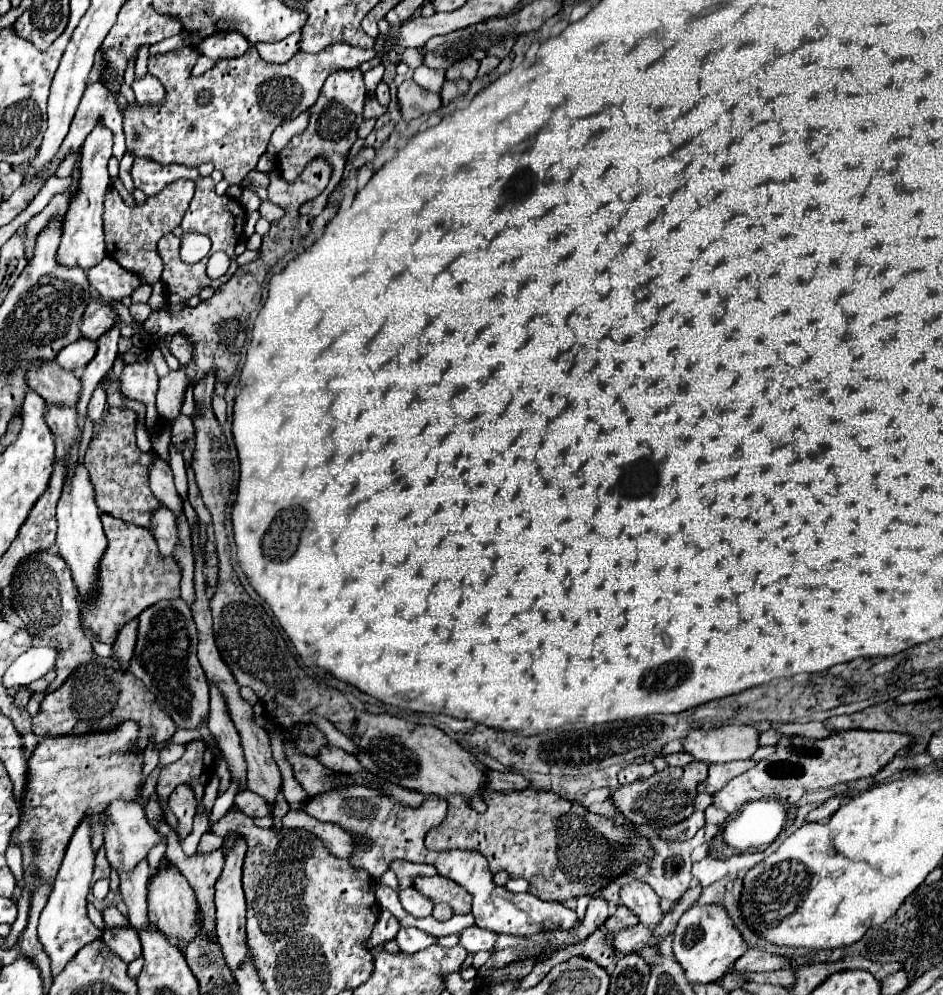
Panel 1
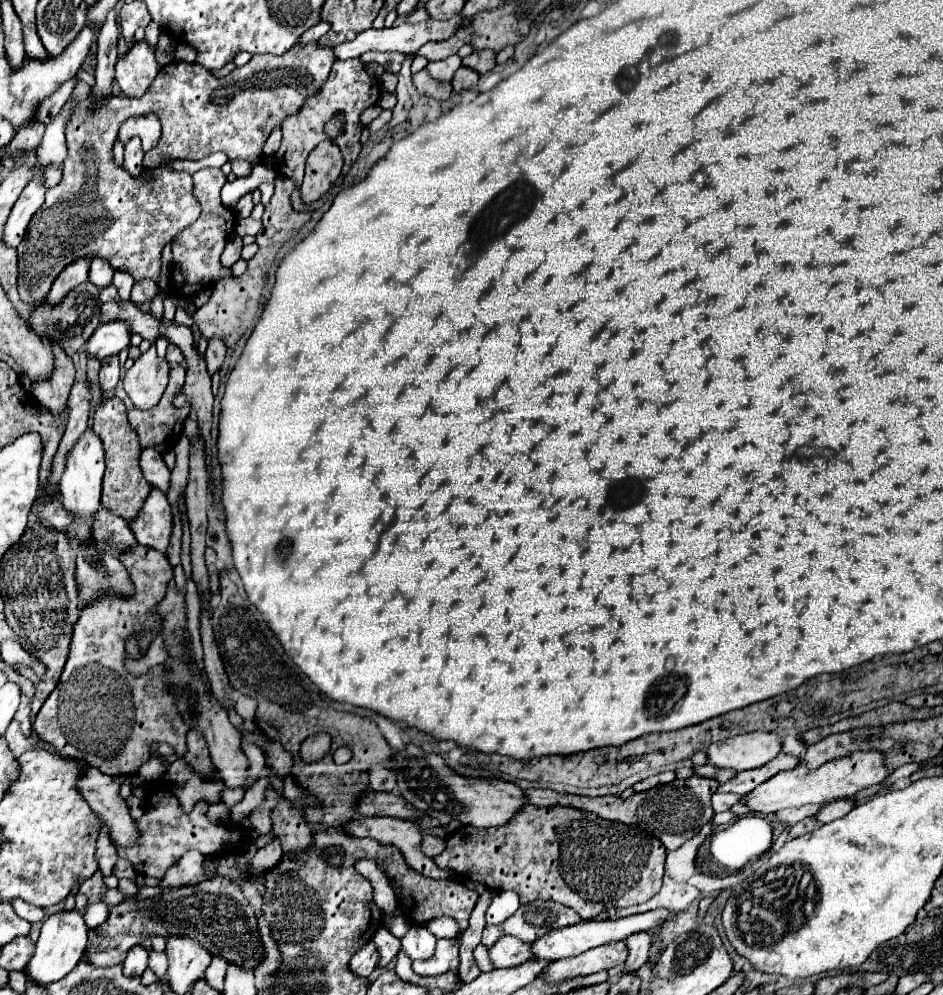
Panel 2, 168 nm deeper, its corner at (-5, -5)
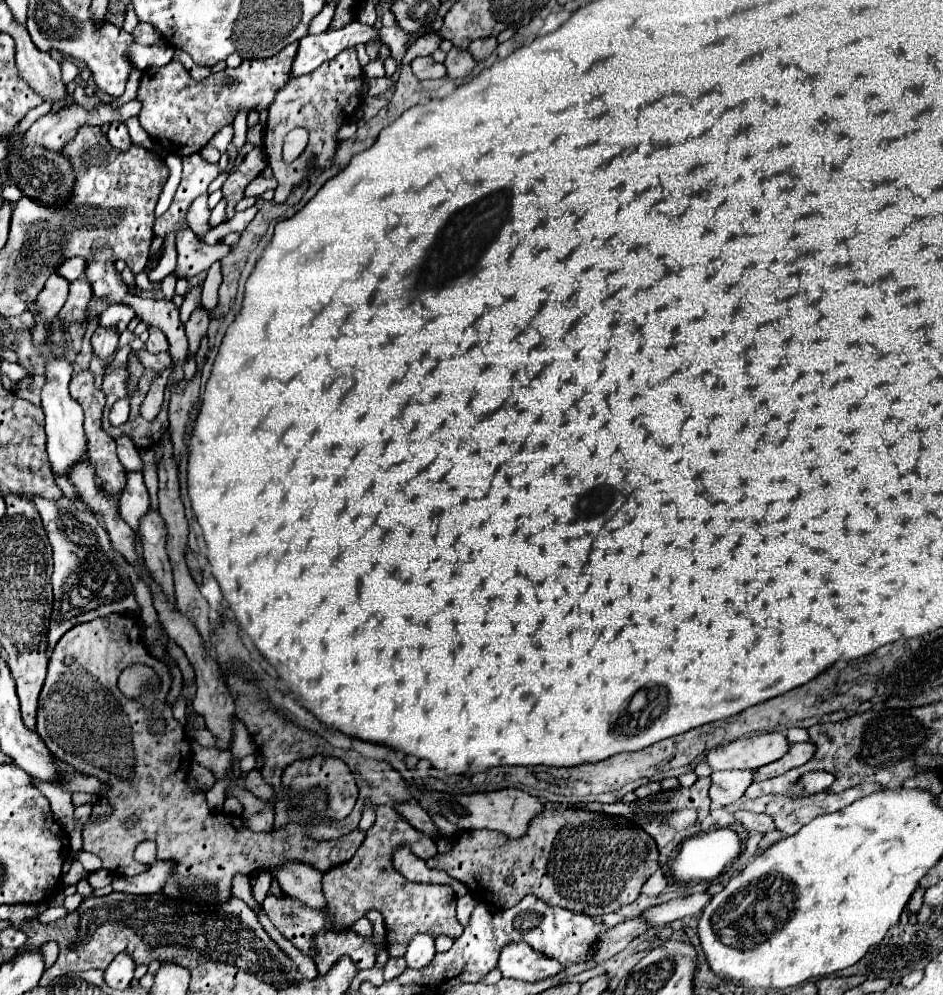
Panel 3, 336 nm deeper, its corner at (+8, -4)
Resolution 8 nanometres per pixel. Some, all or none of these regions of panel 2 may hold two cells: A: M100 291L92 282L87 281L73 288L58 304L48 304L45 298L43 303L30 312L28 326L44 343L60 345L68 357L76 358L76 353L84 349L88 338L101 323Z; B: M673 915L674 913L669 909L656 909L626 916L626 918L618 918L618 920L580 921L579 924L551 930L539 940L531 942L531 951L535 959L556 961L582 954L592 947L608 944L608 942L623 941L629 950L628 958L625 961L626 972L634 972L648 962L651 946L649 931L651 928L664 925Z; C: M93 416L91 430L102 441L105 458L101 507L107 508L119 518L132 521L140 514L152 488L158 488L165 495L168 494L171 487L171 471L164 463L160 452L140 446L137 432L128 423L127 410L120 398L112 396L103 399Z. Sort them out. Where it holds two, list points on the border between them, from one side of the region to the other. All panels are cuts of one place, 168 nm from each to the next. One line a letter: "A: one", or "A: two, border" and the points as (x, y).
A: one
B: two, border (648, 933), (643, 930), (636, 931), (630, 933), (623, 941)
C: two, border (143, 449), (139, 455), (139, 467), (143, 477), (153, 487)

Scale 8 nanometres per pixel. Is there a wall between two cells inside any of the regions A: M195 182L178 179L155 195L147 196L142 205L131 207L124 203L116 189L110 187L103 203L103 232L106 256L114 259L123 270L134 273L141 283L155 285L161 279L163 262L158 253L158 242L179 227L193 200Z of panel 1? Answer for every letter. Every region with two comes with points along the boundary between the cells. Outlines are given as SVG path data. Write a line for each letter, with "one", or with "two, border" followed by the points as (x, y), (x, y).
A: one

